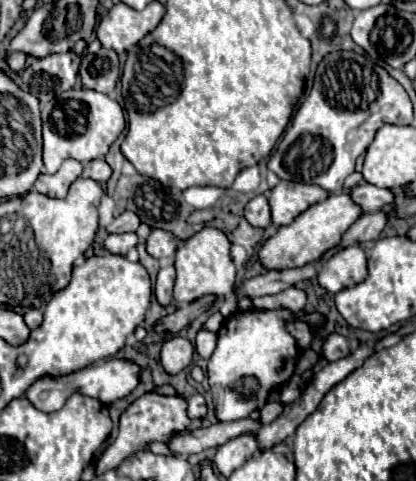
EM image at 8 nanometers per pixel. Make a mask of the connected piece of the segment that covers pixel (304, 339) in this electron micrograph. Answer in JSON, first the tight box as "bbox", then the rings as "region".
{"bbox":[290,322,312,348],"region":[[[294,322],[294,324],[290,324],[290,332],[292,332],[292,336],[298,340],[298,346],[300,348],[308,348],[310,346],[310,342],[312,342],[312,330],[308,328],[308,324],[304,324],[304,322]]]}

